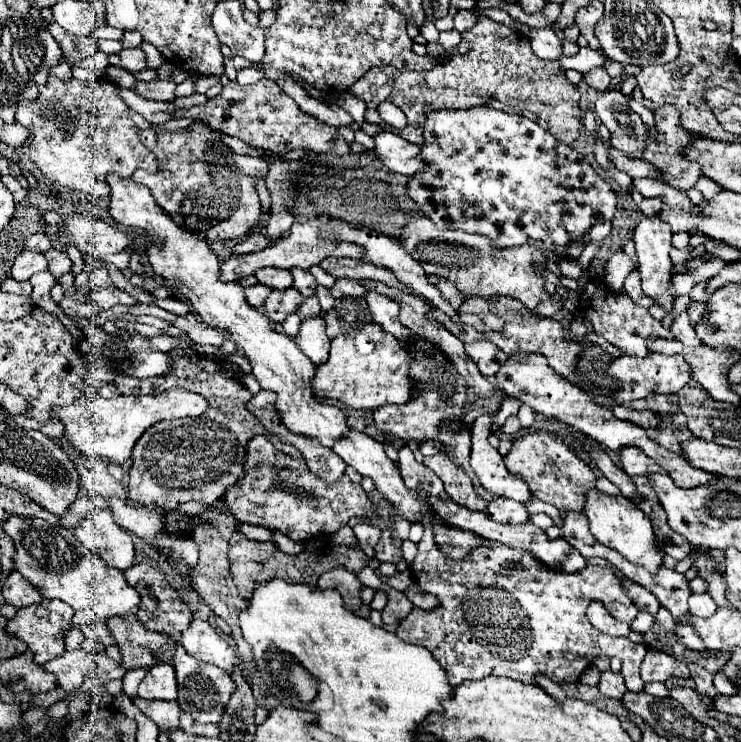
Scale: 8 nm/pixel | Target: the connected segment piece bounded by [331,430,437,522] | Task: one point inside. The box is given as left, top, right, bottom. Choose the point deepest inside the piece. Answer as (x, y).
(366, 455)

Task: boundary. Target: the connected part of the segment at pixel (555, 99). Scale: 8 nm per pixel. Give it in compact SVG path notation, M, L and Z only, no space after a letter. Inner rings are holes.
M479 16L473 30L463 34L465 42L471 42L471 50L467 54L455 54L437 60L437 64L427 72L407 72L397 70L395 66L379 66L371 68L361 80L357 80L349 92L365 100L365 122L379 124L383 130L391 130L379 116L379 102L393 102L407 116L407 126L397 134L413 144L421 144L421 130L425 116L433 110L441 108L473 108L483 106L487 102L499 100L503 104L529 110L537 118L545 118L550 125L550 133L555 139L569 145L579 136L581 130L581 112L579 112L579 92L565 78L565 69L559 68L555 60L539 60L531 52L529 40L513 28L499 24L487 16ZM545 94L545 96L541 96ZM559 112L559 116L557 116Z

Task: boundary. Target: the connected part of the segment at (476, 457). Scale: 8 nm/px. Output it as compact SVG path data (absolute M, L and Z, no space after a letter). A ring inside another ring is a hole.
M479 416L473 422L473 450L471 450L471 468L479 480L479 484L497 494L517 502L527 502L531 492L521 478L509 476L501 454L489 446L487 436L491 434L491 418Z

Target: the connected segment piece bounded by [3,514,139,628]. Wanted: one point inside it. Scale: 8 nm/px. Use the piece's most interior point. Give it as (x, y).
(56, 562)

